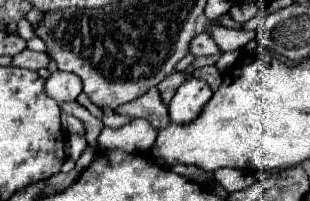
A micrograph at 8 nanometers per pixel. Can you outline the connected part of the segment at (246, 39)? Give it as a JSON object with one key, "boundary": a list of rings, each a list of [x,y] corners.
{"boundary":[[[211,22],[207,32],[211,34],[211,38],[215,40],[215,44],[219,46],[221,52],[239,50],[245,44],[249,44],[251,40],[255,40],[255,36],[257,36],[255,30],[231,30],[231,28],[225,28],[217,22]]]}

